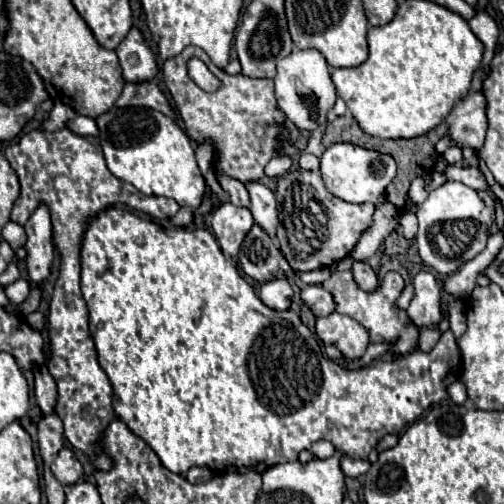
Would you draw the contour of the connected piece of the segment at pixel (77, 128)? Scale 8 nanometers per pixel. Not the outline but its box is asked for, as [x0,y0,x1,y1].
[67,116,97,136]

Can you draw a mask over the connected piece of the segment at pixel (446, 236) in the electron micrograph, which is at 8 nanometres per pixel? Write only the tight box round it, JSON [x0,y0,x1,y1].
[417,182,493,276]

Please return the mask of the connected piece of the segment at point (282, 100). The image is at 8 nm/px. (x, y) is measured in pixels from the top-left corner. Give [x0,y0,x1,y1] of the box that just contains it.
[275,50,337,132]

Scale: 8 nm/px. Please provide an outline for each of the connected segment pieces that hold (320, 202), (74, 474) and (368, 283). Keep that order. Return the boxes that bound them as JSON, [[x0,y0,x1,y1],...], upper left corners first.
[[275,170,375,270],[51,448,83,484],[351,260,379,290]]

